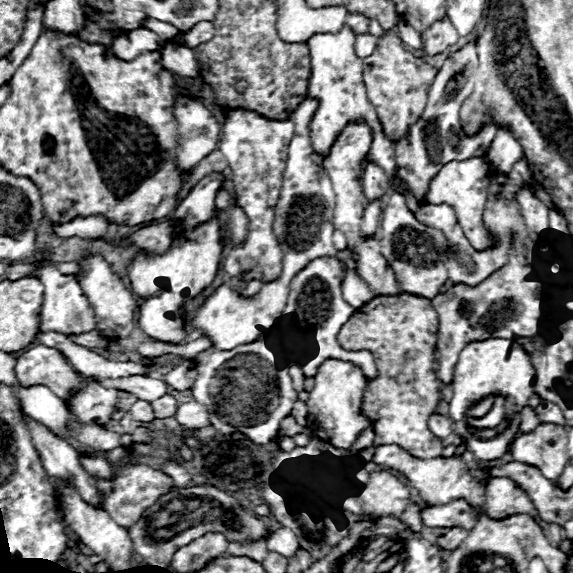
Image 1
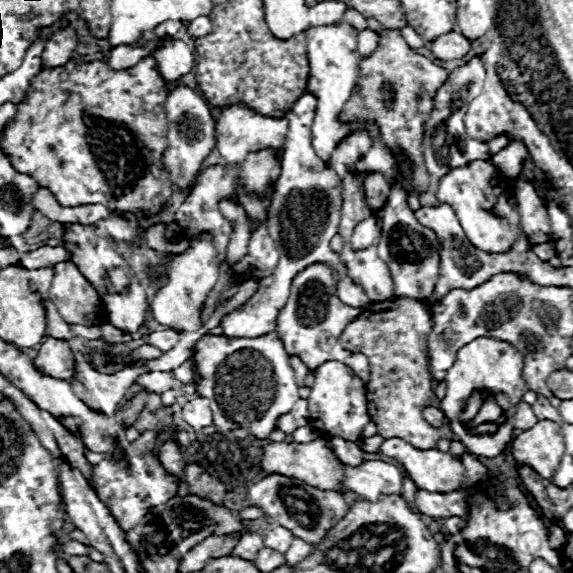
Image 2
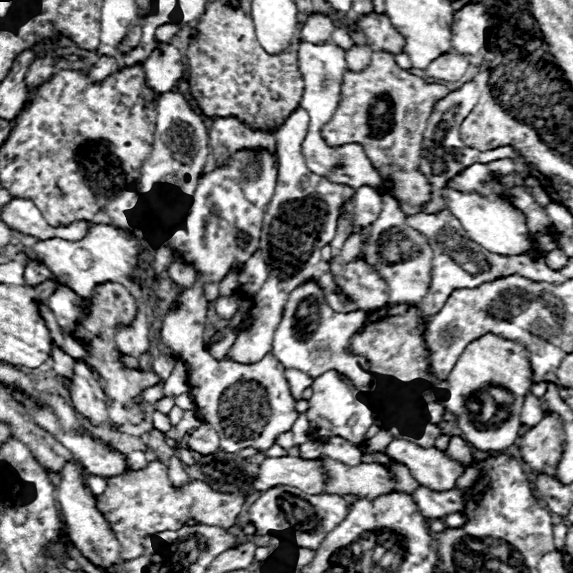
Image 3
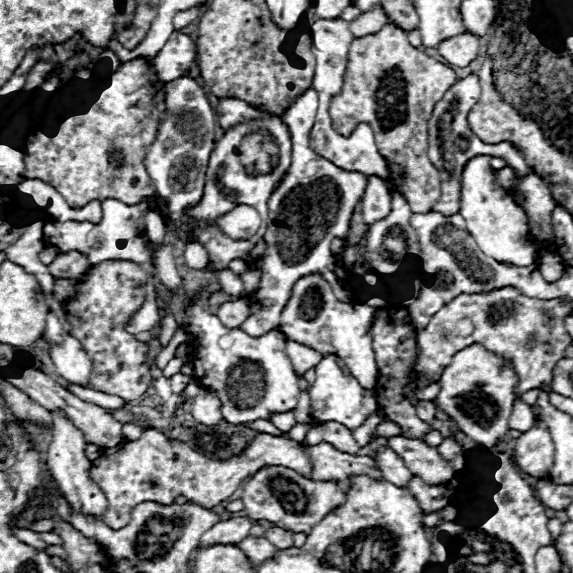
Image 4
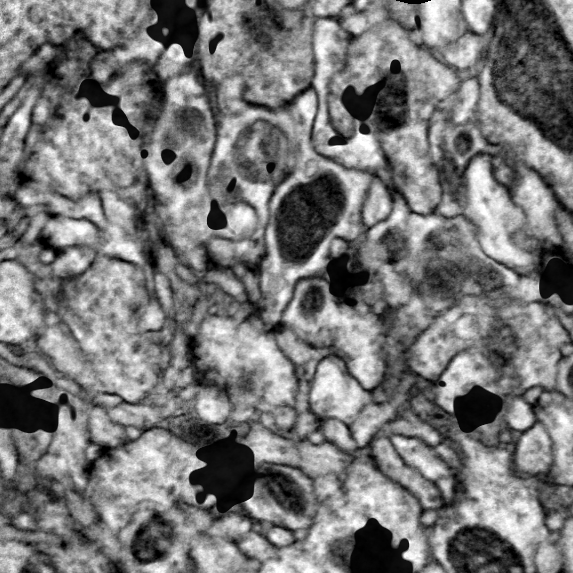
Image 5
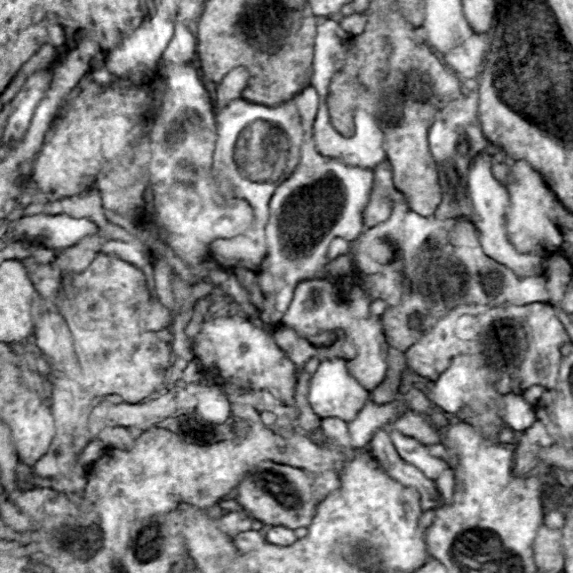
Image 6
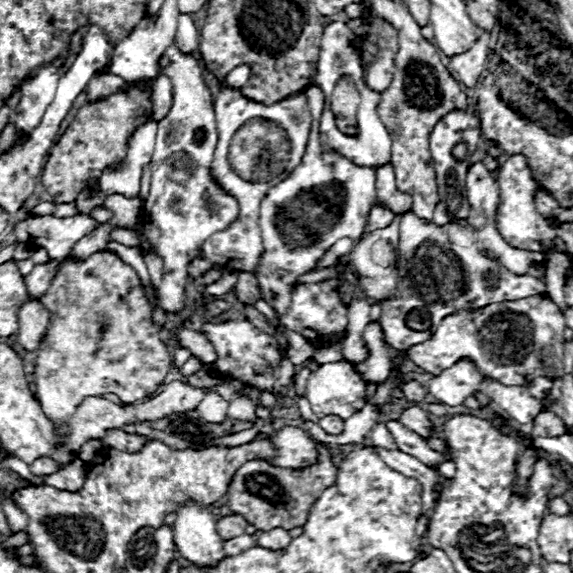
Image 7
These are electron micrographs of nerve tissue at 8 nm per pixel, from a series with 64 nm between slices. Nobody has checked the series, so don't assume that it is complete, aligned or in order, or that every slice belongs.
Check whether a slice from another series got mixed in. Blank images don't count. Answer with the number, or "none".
none

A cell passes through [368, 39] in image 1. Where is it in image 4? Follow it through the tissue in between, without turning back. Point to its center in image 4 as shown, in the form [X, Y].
[369, 23]

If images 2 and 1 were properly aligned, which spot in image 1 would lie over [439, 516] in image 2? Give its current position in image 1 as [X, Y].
[439, 524]

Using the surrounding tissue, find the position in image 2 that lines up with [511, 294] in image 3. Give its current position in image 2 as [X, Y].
[504, 301]

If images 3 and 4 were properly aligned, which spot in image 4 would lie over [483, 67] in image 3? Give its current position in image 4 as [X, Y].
[489, 51]

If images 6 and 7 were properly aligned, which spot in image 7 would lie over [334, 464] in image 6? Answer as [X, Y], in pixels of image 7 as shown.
[332, 462]

